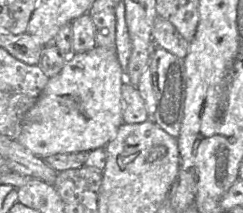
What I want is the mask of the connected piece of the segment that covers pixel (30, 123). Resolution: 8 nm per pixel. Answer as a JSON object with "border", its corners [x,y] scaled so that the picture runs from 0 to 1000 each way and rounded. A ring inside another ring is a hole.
{"border":[[[391,216],[346,249],[296,249],[255,329],[202,366],[156,469],[103,540],[70,662],[169,746],[243,718],[362,718],[432,690],[510,577],[506,385],[477,239]]]}

